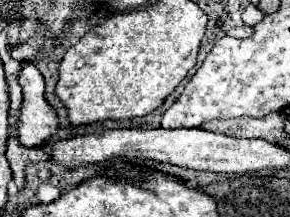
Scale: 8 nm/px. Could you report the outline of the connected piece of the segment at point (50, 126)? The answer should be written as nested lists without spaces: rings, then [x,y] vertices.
[[[22,63],[18,83],[22,87],[22,105],[16,121],[16,137],[24,147],[38,147],[58,131],[58,117],[44,99],[44,77],[32,63]]]

